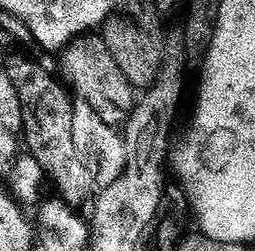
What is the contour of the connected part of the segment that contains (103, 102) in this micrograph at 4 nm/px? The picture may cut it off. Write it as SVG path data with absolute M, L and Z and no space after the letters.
M97 34L79 36L73 39L64 47L60 53L62 58L62 75L61 78L67 79L69 90L79 99L83 99L92 105L92 109L100 115L102 121L108 125L117 128L125 124L134 111L136 102L136 89L120 73L120 65L116 65L112 53L108 53L106 43Z

